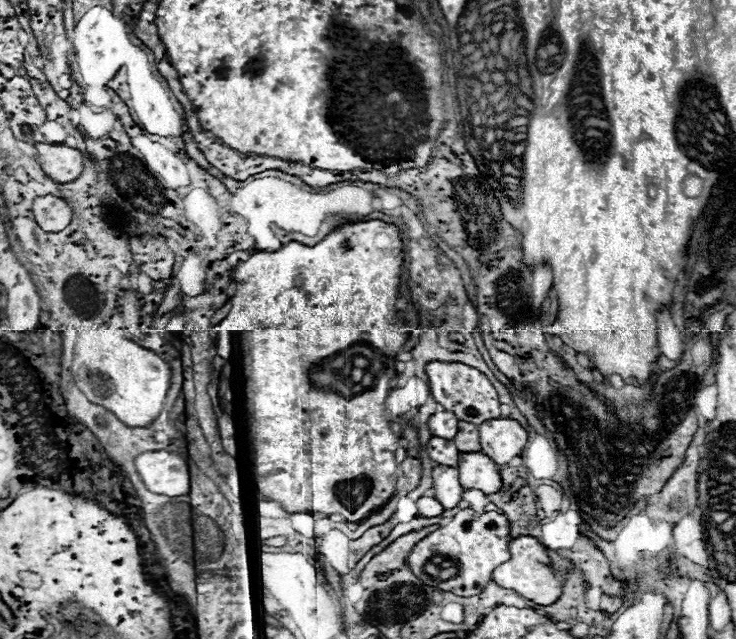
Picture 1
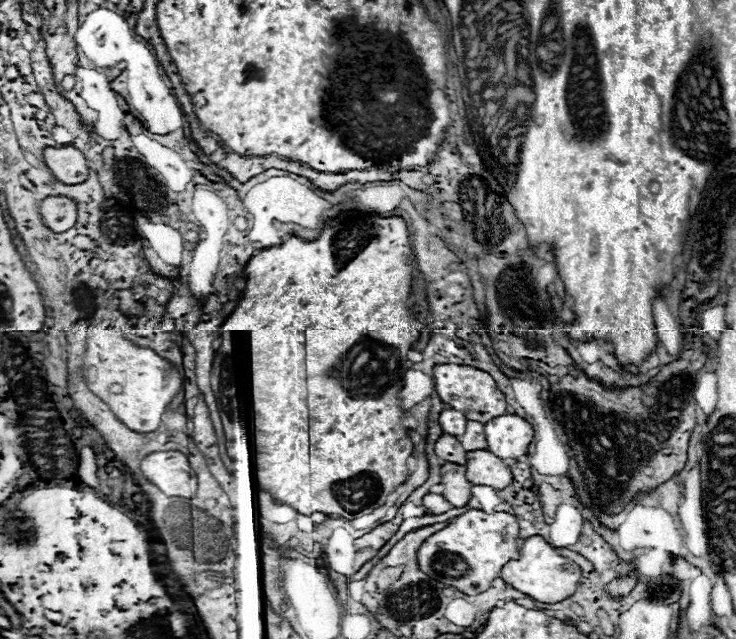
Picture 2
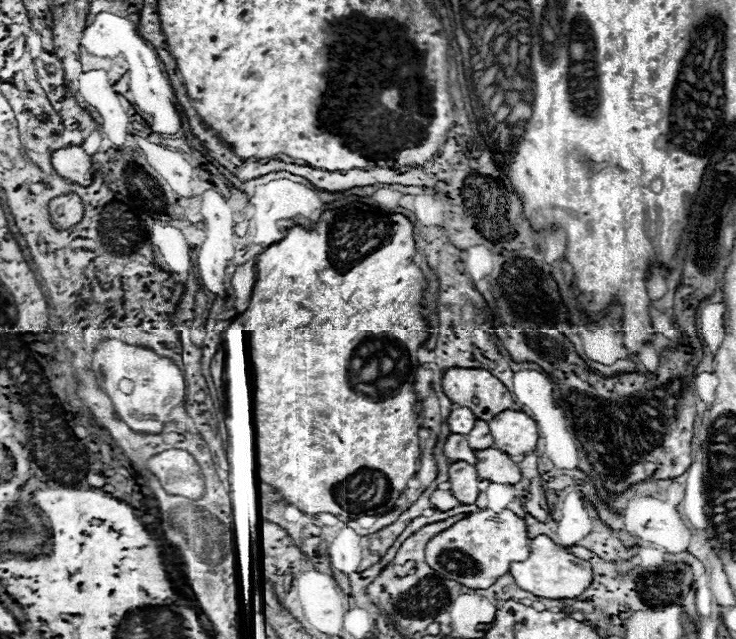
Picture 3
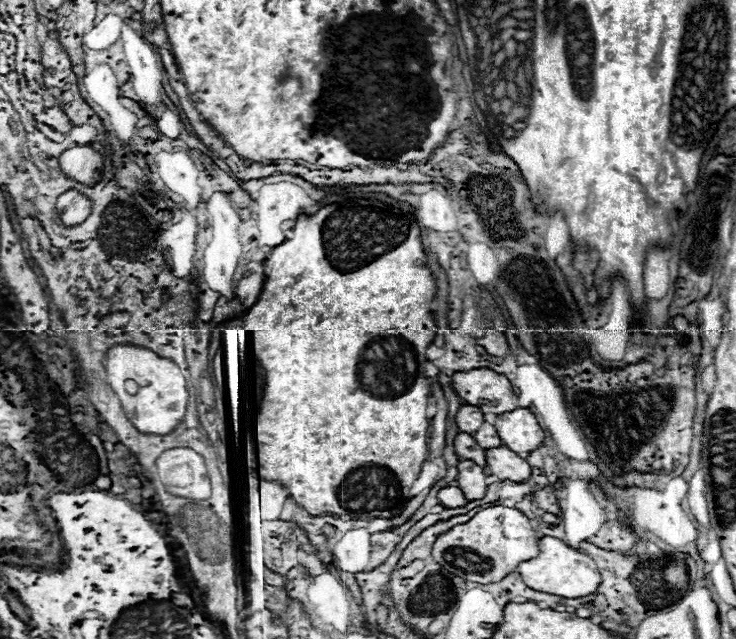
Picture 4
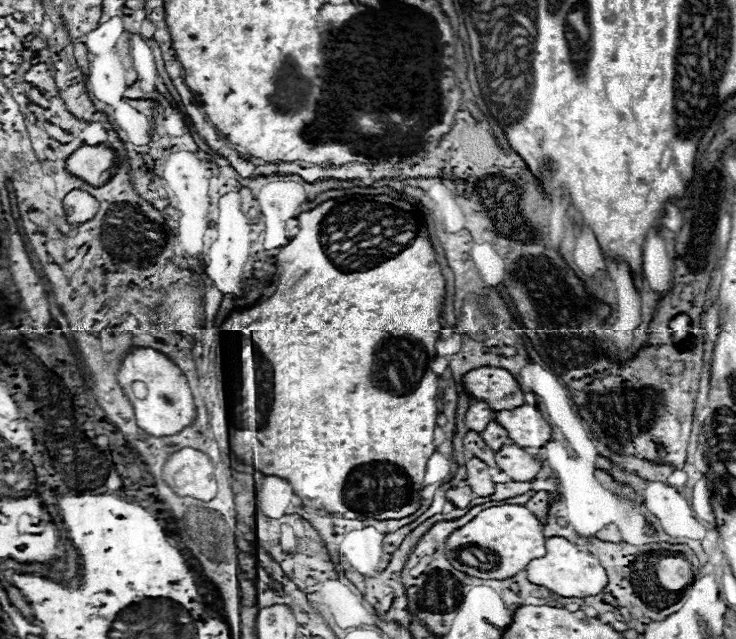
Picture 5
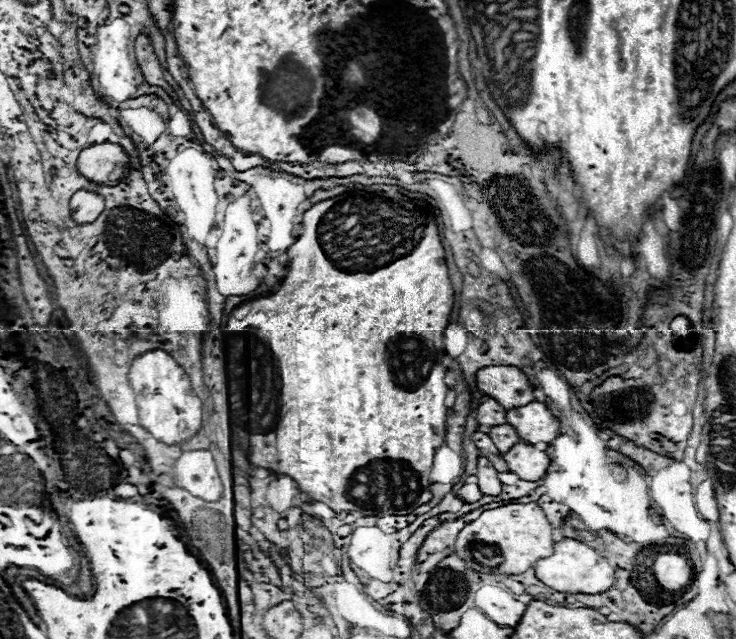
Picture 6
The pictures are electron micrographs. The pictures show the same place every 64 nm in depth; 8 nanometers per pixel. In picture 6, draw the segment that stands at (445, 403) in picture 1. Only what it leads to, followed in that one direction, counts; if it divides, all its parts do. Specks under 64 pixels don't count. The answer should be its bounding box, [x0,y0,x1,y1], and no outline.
[476,366,534,410]

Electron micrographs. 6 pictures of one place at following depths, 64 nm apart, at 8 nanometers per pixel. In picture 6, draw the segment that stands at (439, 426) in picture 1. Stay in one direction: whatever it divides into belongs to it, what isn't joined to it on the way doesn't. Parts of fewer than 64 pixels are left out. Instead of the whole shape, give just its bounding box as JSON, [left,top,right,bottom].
[474,398,506,428]

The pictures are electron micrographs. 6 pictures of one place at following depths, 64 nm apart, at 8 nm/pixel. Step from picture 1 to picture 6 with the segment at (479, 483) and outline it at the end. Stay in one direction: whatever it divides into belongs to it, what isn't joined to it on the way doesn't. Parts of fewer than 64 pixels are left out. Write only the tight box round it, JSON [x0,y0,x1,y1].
[502,444,550,480]

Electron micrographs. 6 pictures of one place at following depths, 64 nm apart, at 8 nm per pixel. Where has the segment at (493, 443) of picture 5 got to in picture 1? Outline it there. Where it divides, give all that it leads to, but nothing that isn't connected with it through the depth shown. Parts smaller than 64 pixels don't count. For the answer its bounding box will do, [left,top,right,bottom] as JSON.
[452,420,480,454]

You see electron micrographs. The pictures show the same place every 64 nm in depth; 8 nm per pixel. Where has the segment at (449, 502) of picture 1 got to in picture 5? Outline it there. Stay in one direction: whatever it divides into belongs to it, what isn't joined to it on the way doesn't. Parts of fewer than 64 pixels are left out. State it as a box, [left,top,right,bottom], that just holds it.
[464,458,494,498]

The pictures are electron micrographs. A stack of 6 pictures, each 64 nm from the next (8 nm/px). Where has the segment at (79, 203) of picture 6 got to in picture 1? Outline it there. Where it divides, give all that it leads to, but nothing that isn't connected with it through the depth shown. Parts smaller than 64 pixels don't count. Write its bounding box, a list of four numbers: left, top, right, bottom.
[32,196,72,232]

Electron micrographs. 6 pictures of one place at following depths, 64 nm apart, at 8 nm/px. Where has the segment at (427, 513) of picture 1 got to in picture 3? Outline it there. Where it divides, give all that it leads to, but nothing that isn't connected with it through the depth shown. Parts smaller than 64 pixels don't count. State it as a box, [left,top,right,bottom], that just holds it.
[430,490,458,512]

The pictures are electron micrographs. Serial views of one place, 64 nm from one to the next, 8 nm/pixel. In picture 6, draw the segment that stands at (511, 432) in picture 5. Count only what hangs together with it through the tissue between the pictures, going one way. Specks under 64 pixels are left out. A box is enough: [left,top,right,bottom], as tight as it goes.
[506,402,560,444]

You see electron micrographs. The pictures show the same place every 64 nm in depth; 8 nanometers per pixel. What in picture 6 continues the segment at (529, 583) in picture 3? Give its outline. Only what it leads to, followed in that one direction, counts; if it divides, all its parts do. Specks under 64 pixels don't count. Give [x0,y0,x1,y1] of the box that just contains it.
[534,540,614,594]

